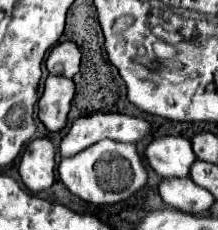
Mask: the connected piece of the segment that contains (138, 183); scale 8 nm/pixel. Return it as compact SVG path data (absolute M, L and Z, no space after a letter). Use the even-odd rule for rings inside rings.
M101 140L89 146L77 156L63 158L59 164L61 182L71 194L91 204L117 204L139 192L147 184L147 168L135 148L135 144L121 144L113 140Z

